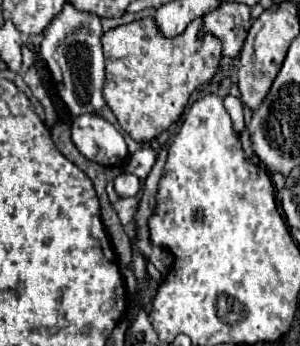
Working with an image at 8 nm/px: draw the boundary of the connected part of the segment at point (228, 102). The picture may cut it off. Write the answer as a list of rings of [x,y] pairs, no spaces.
[[[227,96],[227,98],[225,98],[225,108],[227,108],[227,112],[229,112],[231,120],[233,120],[235,132],[241,134],[243,128],[245,128],[245,122],[243,122],[243,104],[241,104],[241,100],[239,98],[233,98],[233,96]]]

